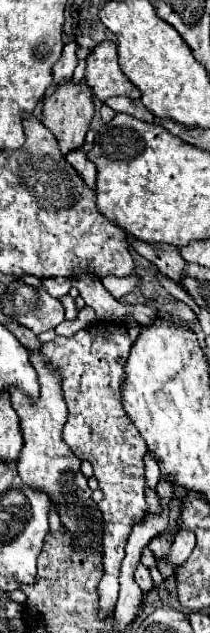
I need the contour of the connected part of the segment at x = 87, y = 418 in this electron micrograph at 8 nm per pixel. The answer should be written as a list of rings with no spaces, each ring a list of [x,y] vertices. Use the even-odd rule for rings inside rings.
[[[98,322],[90,328],[76,332],[72,338],[56,336],[52,342],[46,342],[42,346],[42,354],[54,366],[58,366],[62,374],[62,390],[64,390],[64,400],[68,404],[68,422],[64,426],[62,440],[70,446],[76,458],[88,460],[94,466],[94,478],[98,480],[98,488],[104,492],[102,502],[98,502],[98,508],[102,510],[102,524],[104,524],[104,544],[102,544],[104,546],[104,576],[98,586],[102,616],[108,616],[114,610],[114,604],[118,600],[118,572],[120,572],[124,546],[132,532],[132,526],[142,522],[148,512],[148,504],[144,500],[146,444],[122,408],[122,390],[120,390],[124,364],[130,354],[130,346],[132,346],[132,340],[128,336],[128,328],[122,322]]]

